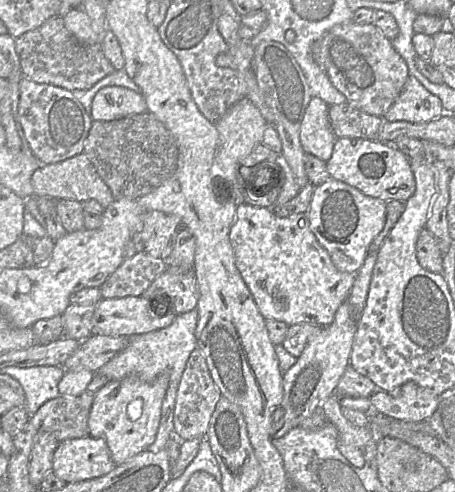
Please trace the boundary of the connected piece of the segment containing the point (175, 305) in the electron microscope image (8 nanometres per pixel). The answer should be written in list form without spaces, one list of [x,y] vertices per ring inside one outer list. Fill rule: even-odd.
[[[167,266],[141,296],[148,300],[157,316],[165,315],[169,302],[176,315],[197,308],[199,287],[194,267]]]

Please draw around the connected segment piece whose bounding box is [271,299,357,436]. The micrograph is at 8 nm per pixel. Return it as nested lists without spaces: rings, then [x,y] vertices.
[[[346,299],[336,310],[332,323],[322,327],[321,332],[305,346],[296,363],[283,374],[283,398],[272,415],[271,436],[272,431],[281,429],[289,420],[312,415],[336,392],[336,386],[349,364],[356,327],[357,322]]]

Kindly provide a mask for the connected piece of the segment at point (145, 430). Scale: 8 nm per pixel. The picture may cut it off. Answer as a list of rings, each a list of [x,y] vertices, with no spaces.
[[[168,373],[161,374],[152,382],[129,376],[109,381],[96,393],[88,417],[88,435],[106,441],[115,466],[148,450],[154,442],[168,385]]]

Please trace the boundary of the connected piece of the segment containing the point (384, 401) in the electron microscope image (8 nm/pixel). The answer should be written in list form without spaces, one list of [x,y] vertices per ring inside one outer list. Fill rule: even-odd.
[[[412,381],[406,382],[394,392],[377,390],[368,398],[373,410],[410,422],[427,420],[439,402],[439,395]]]

